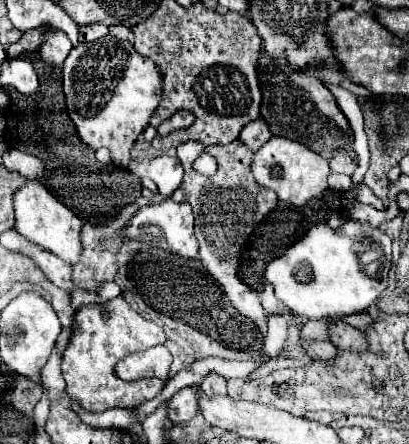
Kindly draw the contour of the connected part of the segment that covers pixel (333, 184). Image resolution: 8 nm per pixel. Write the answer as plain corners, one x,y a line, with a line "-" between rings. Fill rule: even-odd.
330,173
328,176
329,188
335,192
346,192
350,189
352,179
344,174

